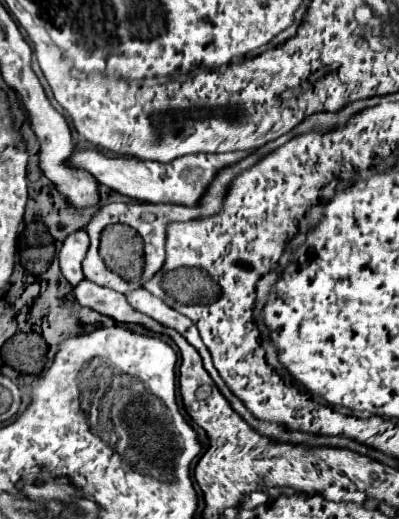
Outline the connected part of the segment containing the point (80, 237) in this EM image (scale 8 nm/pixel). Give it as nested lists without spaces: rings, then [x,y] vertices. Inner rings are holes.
[[[76,231],[72,235],[68,235],[68,239],[64,241],[62,249],[60,249],[60,269],[62,275],[72,283],[78,285],[84,279],[82,273],[82,261],[84,255],[88,251],[88,233],[86,231]]]

